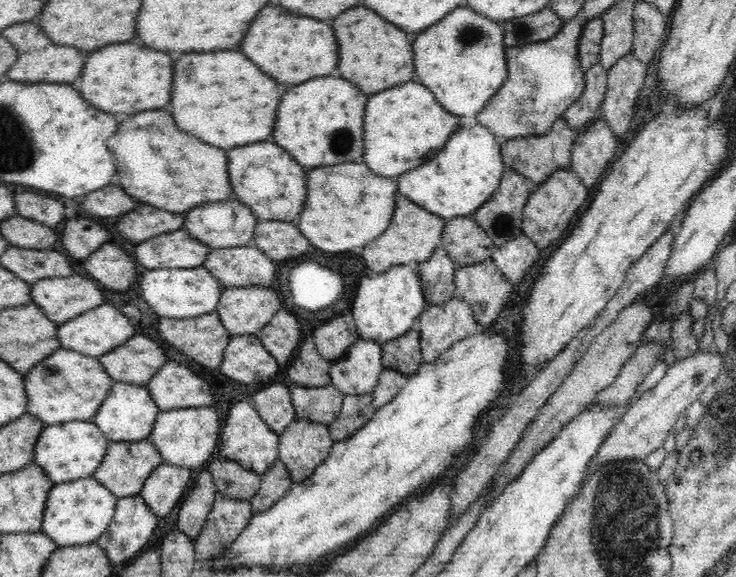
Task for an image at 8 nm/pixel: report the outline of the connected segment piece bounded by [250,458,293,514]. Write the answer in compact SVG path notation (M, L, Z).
M280 458L276 460L275 466L260 476L260 480L260 490L254 494L254 498L250 502L253 514L272 508L278 500L282 500L282 496L290 490L293 482L288 469Z

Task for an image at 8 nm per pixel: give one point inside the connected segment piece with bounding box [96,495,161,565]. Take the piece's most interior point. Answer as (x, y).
(134, 523)

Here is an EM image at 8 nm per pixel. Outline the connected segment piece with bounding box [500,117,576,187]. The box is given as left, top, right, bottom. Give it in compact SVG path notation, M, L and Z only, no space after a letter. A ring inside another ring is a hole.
M563 117L556 118L553 126L542 136L524 136L524 138L510 138L500 140L500 153L504 164L516 174L526 176L534 183L534 187L544 185L552 172L558 168L571 167L572 146L576 133L568 126Z

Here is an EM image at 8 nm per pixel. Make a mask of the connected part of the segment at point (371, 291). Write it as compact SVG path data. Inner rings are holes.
M410 262L402 266L390 266L390 270L374 274L374 278L364 276L358 286L351 311L360 338L382 345L388 340L404 336L412 326L417 325L422 310L427 306L416 264Z

